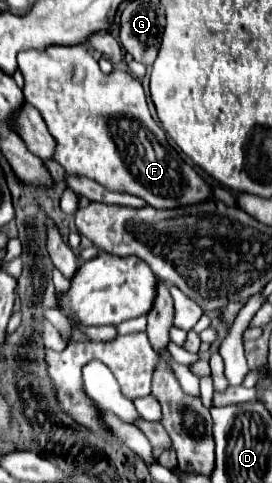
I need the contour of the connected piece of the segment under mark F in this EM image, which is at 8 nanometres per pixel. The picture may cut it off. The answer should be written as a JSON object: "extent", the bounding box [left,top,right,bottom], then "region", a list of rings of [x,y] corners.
{"extent":[17,45,213,209],"region":[[[73,45],[73,47],[47,47],[45,51],[21,51],[17,55],[17,61],[19,61],[19,71],[23,73],[25,77],[25,87],[23,87],[23,95],[27,97],[27,103],[31,103],[33,107],[39,109],[41,117],[45,119],[47,127],[49,127],[49,133],[55,137],[57,141],[57,149],[55,149],[55,161],[59,165],[65,167],[67,173],[83,173],[83,177],[91,177],[95,179],[97,183],[101,183],[103,187],[111,189],[111,191],[125,191],[125,193],[131,193],[131,195],[137,195],[141,199],[147,201],[147,205],[155,207],[155,209],[175,209],[179,205],[199,205],[199,201],[211,201],[213,199],[213,187],[191,167],[187,165],[179,153],[169,145],[169,141],[165,139],[165,131],[155,123],[155,119],[151,117],[149,113],[149,105],[147,105],[147,99],[145,99],[145,91],[143,91],[143,85],[137,77],[129,75],[127,71],[119,71],[115,69],[113,73],[103,73],[99,69],[99,63],[91,57],[91,53],[87,49],[83,49],[81,45]]]}

